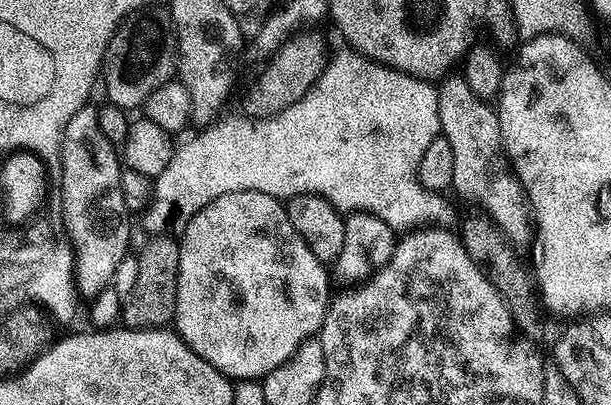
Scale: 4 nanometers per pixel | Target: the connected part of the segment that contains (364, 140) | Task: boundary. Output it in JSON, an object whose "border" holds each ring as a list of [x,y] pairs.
{"border":[[[341,47],[325,65],[323,75],[291,107],[273,117],[225,117],[204,126],[190,141],[176,146],[171,163],[156,177],[153,198],[143,213],[146,234],[177,235],[191,223],[191,219],[207,203],[231,191],[263,191],[278,199],[295,195],[319,195],[342,214],[370,213],[394,231],[417,231],[422,227],[445,227],[453,217],[448,196],[429,189],[417,177],[419,159],[427,152],[431,139],[441,136],[437,89],[428,81],[421,81],[400,73],[386,65]]]}

